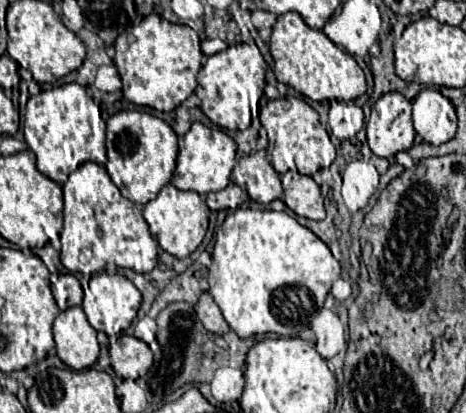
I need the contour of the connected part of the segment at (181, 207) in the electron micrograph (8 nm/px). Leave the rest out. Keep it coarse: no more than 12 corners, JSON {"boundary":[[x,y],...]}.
{"boundary":[[161,188],[143,218],[159,246],[187,258],[205,238],[197,192]]}

